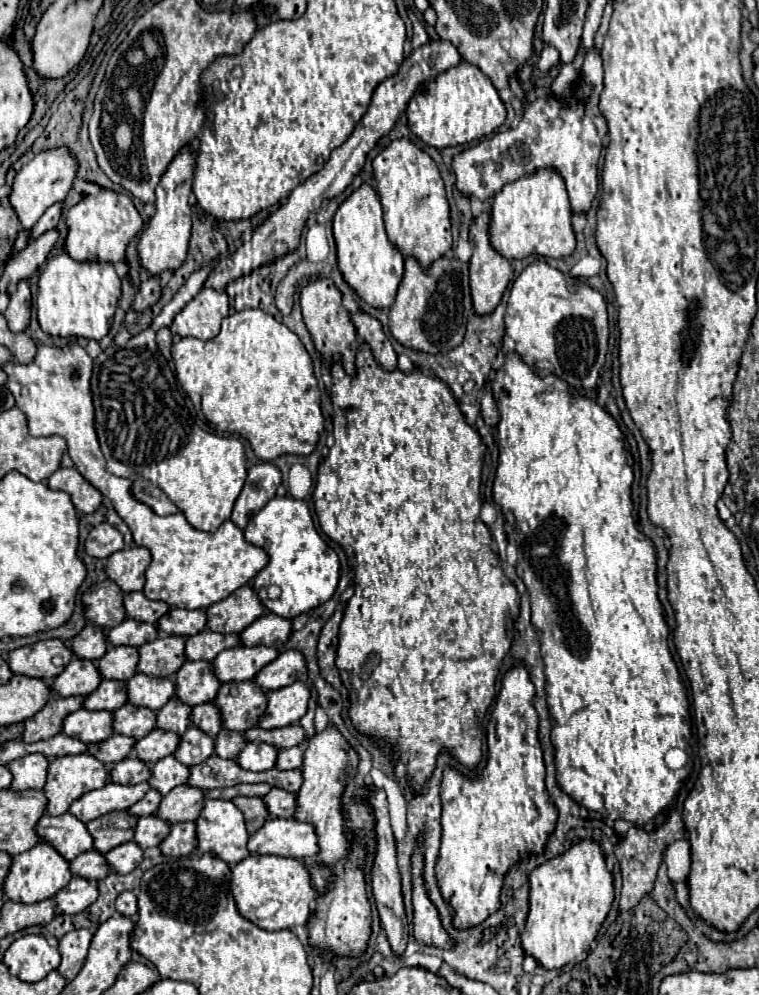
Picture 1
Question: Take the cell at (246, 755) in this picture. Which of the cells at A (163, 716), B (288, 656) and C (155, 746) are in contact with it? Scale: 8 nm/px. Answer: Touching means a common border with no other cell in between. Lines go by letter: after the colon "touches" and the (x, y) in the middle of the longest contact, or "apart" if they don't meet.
A: apart
B: apart
C: apart

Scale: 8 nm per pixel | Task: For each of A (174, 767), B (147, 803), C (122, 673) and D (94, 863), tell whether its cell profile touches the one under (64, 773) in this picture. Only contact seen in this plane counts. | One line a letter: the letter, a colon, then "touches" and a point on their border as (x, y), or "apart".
A: apart
B: apart
C: apart
D: apart

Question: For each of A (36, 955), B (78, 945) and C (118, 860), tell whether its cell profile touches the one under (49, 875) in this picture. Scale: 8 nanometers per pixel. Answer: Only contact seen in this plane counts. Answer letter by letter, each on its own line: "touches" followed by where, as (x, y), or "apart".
A: apart
B: apart
C: apart

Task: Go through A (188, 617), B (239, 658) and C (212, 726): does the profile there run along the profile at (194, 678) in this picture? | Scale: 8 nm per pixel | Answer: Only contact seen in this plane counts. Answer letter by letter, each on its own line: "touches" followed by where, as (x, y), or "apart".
A: apart
B: touches (216, 673)
C: touches (203, 703)

